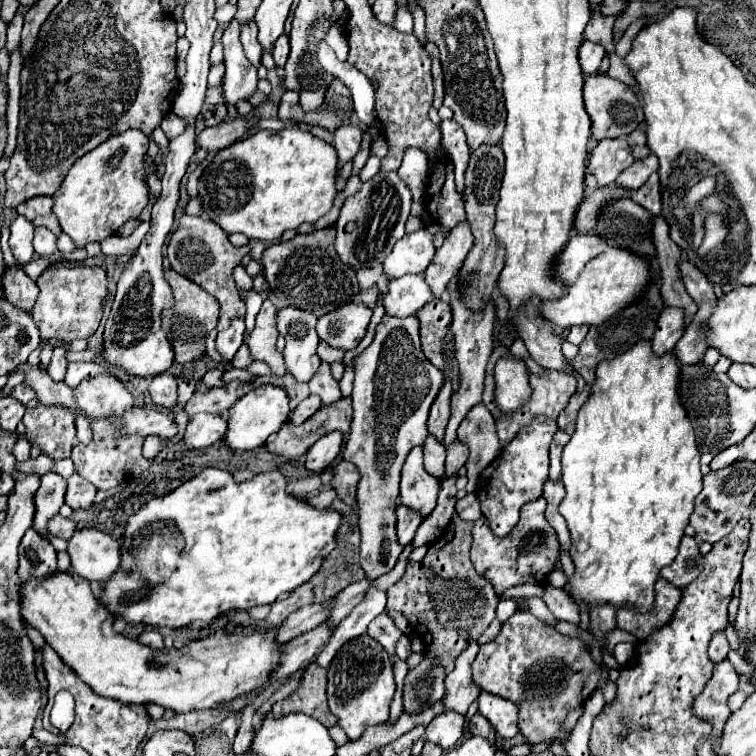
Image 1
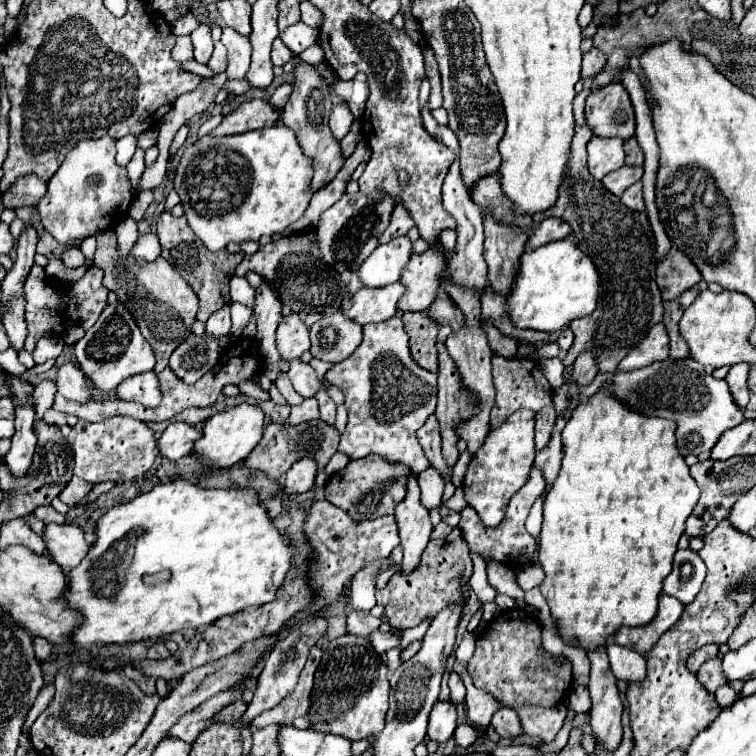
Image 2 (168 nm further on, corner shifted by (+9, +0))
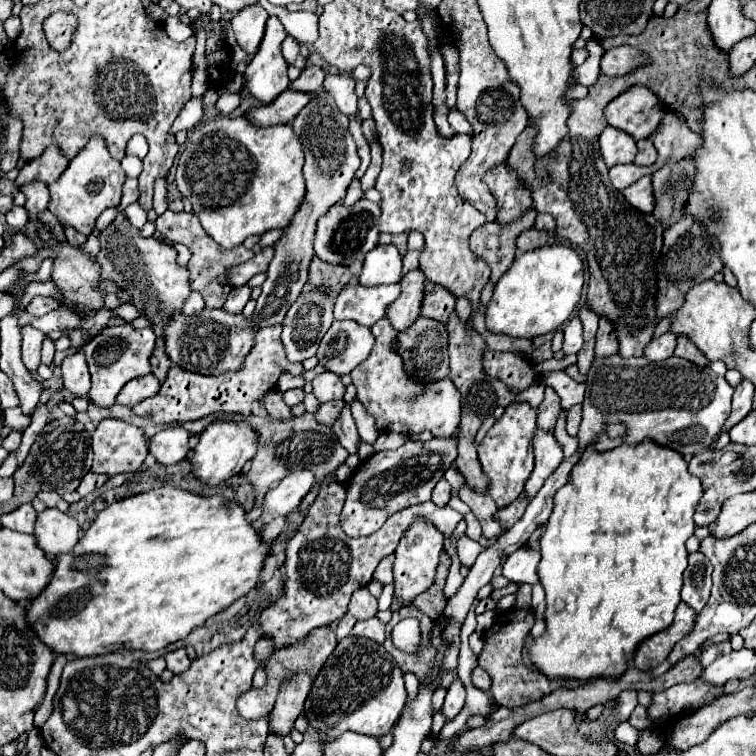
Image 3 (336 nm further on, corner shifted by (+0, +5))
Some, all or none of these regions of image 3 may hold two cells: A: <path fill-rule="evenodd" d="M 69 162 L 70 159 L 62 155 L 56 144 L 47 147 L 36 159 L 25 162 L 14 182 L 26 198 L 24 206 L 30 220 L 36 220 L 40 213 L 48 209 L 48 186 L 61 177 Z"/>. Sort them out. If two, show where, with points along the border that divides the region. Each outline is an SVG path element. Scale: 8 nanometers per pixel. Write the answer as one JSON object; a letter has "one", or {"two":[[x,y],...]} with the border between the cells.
{"A":{"two":[[48,185],[36,179],[30,180],[19,187]]}}

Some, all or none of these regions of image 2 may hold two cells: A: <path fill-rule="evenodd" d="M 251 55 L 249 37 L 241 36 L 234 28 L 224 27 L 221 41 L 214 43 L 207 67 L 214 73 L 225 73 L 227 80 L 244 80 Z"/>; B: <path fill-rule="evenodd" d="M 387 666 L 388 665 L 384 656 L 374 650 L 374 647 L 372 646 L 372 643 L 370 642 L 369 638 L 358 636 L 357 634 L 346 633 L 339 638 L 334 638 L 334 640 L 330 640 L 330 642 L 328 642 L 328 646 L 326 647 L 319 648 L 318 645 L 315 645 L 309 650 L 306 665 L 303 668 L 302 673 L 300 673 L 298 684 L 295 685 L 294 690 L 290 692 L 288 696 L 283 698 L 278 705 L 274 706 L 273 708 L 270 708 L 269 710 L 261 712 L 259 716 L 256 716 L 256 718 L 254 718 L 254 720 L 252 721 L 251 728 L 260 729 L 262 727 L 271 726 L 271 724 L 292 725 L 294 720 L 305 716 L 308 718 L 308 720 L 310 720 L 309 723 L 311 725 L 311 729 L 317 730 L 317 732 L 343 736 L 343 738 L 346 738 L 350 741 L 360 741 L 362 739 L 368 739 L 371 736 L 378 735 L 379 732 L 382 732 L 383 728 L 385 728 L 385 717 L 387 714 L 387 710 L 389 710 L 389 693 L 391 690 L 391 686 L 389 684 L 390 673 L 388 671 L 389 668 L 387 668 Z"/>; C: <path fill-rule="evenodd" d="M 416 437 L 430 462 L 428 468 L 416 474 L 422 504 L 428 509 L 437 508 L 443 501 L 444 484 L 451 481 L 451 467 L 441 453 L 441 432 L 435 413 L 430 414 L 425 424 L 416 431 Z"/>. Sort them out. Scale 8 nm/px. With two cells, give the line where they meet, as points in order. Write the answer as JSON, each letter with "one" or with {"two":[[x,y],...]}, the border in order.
{"A":{"two":[[221,40],[226,49],[225,72]]},"B":{"two":[[322,647],[322,655],[318,660],[313,676],[307,716]]},"C":{"two":[[430,465],[438,473],[445,482]]}}

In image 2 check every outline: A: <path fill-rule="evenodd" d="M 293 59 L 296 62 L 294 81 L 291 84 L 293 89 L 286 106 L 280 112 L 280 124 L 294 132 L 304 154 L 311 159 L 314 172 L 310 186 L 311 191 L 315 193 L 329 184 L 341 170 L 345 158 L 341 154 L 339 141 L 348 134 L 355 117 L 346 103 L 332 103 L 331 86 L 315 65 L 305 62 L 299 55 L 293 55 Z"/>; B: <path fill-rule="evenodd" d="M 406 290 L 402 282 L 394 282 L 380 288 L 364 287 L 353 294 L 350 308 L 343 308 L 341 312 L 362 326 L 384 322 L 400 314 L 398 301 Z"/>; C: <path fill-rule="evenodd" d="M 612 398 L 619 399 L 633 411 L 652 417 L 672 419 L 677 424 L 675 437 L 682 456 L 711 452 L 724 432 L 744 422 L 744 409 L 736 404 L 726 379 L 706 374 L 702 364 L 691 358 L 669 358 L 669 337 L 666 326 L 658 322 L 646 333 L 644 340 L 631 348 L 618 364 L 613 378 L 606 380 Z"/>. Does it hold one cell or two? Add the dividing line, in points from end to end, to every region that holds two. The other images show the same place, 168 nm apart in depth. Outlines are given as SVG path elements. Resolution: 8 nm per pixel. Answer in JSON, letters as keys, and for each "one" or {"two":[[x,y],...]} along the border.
{"A":{"two":[[334,104],[327,124],[332,135],[338,141]]},"B":"one","C":{"two":[[668,357],[636,369],[618,370]]}}

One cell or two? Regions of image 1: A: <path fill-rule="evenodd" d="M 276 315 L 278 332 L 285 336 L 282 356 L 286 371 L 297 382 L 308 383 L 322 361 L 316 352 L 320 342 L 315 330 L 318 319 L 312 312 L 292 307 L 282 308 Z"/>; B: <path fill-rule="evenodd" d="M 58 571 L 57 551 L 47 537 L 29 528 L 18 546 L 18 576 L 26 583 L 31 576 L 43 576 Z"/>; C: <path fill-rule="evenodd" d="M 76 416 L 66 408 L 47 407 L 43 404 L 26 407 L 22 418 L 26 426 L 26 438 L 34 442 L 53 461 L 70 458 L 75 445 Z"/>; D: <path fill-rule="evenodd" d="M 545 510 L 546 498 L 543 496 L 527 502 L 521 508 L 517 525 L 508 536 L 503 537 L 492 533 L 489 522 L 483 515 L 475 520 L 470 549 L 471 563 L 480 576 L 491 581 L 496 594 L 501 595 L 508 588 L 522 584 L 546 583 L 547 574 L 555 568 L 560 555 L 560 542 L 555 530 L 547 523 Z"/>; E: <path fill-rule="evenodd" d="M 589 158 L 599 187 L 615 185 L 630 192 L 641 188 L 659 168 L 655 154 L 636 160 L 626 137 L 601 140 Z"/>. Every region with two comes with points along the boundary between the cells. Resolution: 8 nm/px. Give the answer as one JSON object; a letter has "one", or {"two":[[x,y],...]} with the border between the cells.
{"A":"one","B":"one","C":"one","D":"one","E":{"two":[[636,160],[614,180],[614,184]]}}

